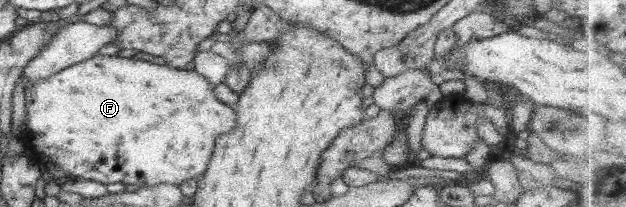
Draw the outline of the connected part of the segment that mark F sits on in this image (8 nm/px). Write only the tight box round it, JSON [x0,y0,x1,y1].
[20,55,236,187]

